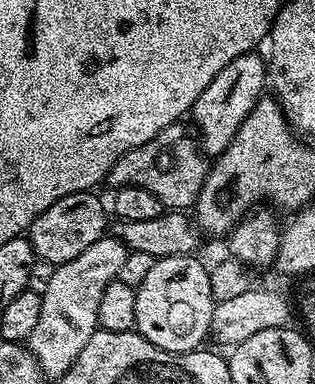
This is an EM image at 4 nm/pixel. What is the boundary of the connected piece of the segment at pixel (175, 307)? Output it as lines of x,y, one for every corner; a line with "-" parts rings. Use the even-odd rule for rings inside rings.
195,254
171,255
154,261
142,285
136,287
134,301
135,330
150,345
175,355
197,350
212,329
212,314
216,299
208,276
209,268
196,260

